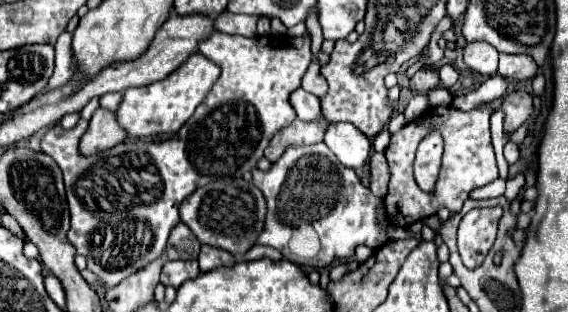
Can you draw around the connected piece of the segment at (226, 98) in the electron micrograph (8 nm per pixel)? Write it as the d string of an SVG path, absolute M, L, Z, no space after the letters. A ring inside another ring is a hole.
M216 31L208 39L204 39L204 43L200 43L198 51L210 61L218 63L222 67L222 73L210 89L210 93L206 95L204 103L200 103L192 119L188 119L188 123L184 123L184 127L174 137L160 143L128 139L112 149L86 157L80 153L78 143L80 137L86 133L88 123L80 119L78 125L68 131L56 123L40 141L40 151L50 155L64 173L66 199L72 221L68 241L76 247L80 255L88 259L88 269L102 277L106 287L118 285L122 279L130 277L134 271L142 269L144 265L162 255L162 251L166 249L168 235L178 223L178 205L190 193L194 193L202 185L208 185L216 177L242 177L246 171L252 171L258 159L264 155L264 149L268 147L276 131L280 131L296 119L289 97L292 91L300 87L300 79L312 63L308 33L296 39L284 37L284 43L276 43L276 39L266 35L240 37ZM144 223L146 227L150 227L152 237L144 237Z

